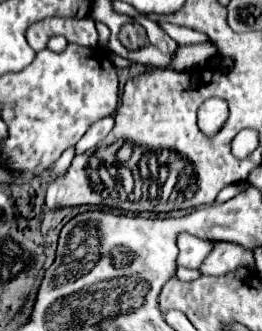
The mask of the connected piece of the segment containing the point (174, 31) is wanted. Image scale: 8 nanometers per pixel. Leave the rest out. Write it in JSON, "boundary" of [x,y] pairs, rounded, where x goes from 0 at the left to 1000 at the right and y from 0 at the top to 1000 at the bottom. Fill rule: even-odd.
{"boundary":[[[618,73],[611,79],[634,91],[634,103],[649,115],[664,115],[687,139],[718,139],[729,133],[794,127],[798,115],[782,103],[744,94],[718,91],[718,85],[687,85],[687,79],[664,79],[664,73]]]}

